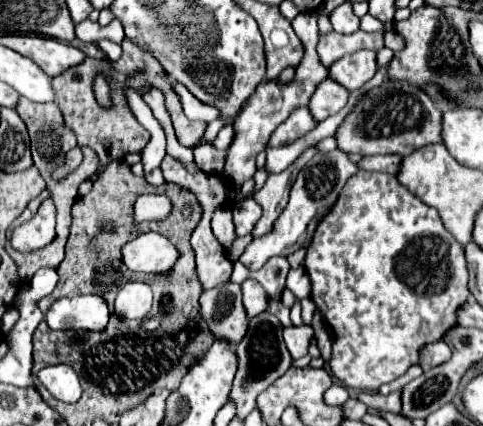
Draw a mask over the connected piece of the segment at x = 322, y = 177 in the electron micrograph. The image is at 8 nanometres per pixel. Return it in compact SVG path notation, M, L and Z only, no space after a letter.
M333 149L329 153L319 153L315 155L297 175L293 187L291 187L291 195L289 195L289 203L287 207L281 211L281 215L275 219L271 233L265 233L261 237L255 237L243 251L243 255L239 257L239 261L243 265L247 265L249 270L257 271L273 257L273 255L287 255L287 253L295 253L297 249L305 247L311 243L313 231L319 223L319 219L323 219L333 203L337 201L343 185L347 183L347 179L357 171L359 167L349 159L349 155L341 149Z

